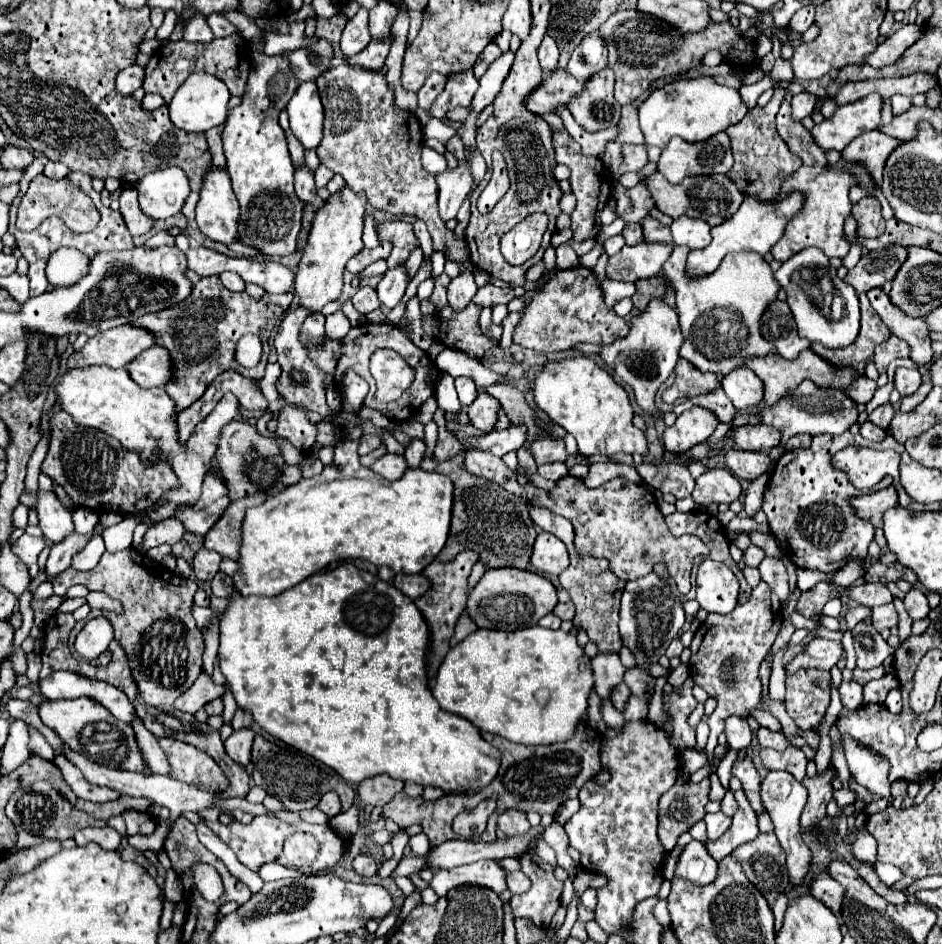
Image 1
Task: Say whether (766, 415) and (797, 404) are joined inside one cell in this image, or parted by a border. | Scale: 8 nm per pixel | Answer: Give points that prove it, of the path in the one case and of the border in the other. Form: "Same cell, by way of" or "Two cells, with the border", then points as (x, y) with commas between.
Same cell, by way of (781, 411)

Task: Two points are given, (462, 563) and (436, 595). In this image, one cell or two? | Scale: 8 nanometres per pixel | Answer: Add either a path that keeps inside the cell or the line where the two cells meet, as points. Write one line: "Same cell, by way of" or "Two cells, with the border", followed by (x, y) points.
Same cell, by way of (448, 577), (439, 594)

